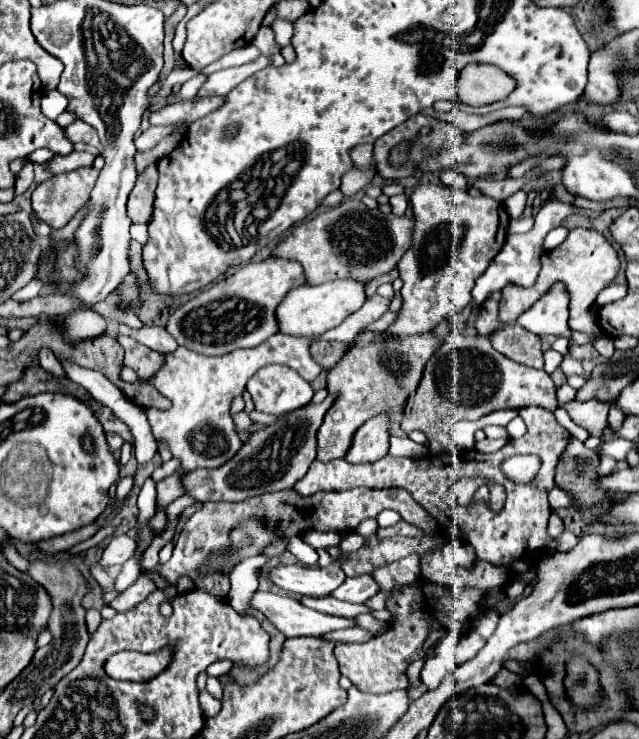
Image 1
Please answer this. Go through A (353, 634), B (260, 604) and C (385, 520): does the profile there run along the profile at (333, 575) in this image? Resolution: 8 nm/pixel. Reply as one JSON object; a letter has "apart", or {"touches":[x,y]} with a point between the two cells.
{"A":"apart","B":{"touches":[291,594]},"C":"apart"}

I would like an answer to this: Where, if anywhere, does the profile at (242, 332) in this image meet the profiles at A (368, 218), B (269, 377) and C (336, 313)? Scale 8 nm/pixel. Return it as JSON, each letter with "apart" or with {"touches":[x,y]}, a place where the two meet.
{"A":{"touches":[293,261]},"B":"apart","C":{"touches":[280,302]}}

